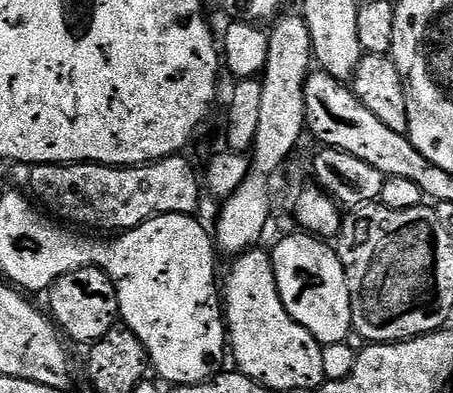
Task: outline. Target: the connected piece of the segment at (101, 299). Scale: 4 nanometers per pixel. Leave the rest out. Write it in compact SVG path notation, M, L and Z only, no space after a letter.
M84 265L59 277L56 283L49 286L47 296L50 309L48 312L58 330L70 342L71 340L86 341L86 343L98 341L103 339L106 331L118 324L117 292L111 279L96 265Z

